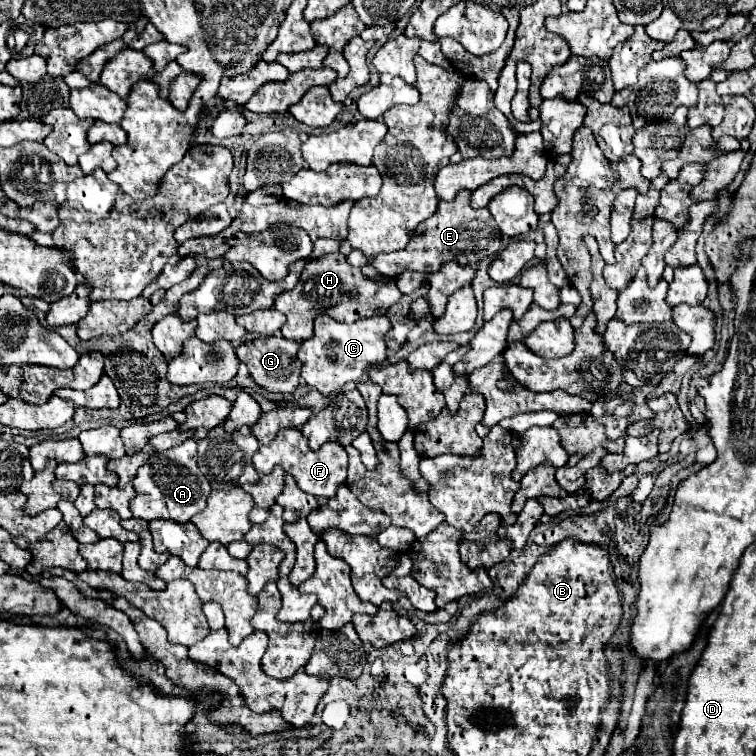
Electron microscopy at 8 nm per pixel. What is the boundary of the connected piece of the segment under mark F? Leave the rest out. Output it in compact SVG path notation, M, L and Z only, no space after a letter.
M288 427L280 429L274 441L270 445L262 445L254 455L254 467L260 475L270 473L274 465L280 465L288 475L292 475L302 491L316 497L330 497L334 495L334 491L338 491L338 485L346 481L348 455L340 443L324 443L318 451L312 451L302 431Z

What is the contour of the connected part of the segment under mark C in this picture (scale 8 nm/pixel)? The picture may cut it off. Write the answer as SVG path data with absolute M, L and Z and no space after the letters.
M318 315L314 321L314 337L300 343L298 359L302 361L302 377L312 387L318 389L324 397L332 391L338 391L348 381L358 381L364 371L372 365L386 361L384 335L392 329L388 315L376 315L358 319L356 323L340 323L328 315Z

